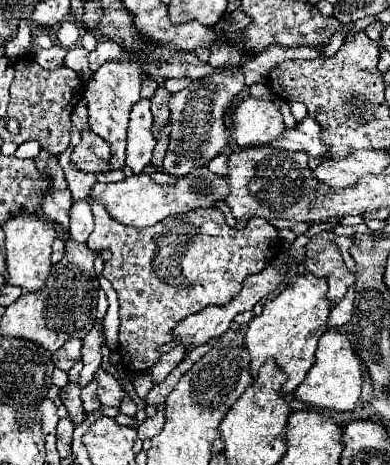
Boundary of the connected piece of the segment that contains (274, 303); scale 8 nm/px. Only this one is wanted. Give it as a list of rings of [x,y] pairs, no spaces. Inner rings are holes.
[[[312,273],[296,275],[288,281],[286,289],[278,293],[276,299],[264,303],[264,311],[254,317],[246,331],[246,349],[250,353],[250,367],[258,371],[258,367],[268,359],[274,357],[278,367],[288,375],[282,391],[284,395],[292,393],[304,379],[308,369],[314,365],[314,353],[318,339],[328,331],[328,315],[332,311],[332,303],[326,297],[328,285],[324,277],[316,277]]]

